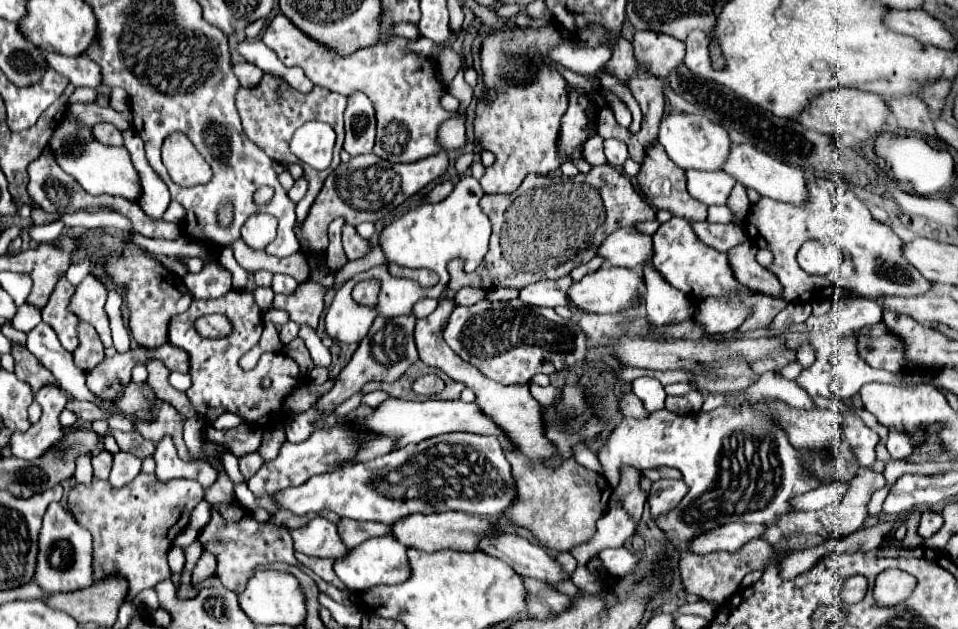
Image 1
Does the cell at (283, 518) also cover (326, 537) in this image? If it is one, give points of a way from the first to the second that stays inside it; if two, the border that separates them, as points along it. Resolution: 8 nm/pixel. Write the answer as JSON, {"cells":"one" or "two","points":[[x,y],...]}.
{"cells":"two","points":[[290,530],[304,527],[308,521],[312,521],[318,514]]}

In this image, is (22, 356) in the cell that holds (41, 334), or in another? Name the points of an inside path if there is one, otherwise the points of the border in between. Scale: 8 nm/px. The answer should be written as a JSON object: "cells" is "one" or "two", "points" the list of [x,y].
{"cells":"two","points":[[26,348],[52,373],[55,380],[59,383],[59,388]]}

